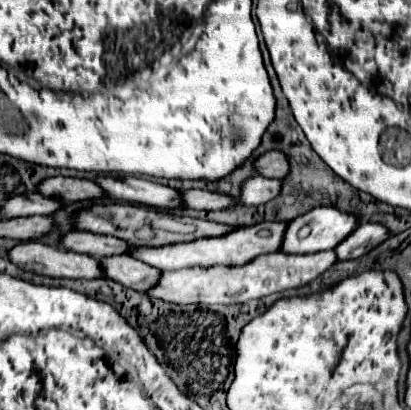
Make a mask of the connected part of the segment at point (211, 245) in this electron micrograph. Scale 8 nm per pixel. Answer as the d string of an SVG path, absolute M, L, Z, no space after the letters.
M264 221L250 227L238 227L236 231L214 237L214 239L198 239L192 243L178 243L170 247L132 247L132 257L160 269L160 271L180 271L184 267L240 267L256 259L256 255L268 255L270 251L280 251L280 243L284 241L286 231L284 221Z

